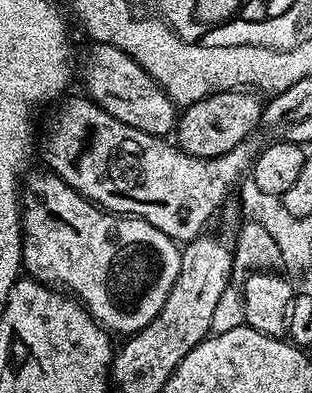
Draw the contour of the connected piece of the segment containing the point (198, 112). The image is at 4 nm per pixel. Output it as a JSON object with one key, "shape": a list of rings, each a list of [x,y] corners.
{"shape":[[[236,90],[233,92],[218,92],[212,96],[207,96],[204,100],[199,100],[195,104],[188,104],[178,113],[177,127],[173,133],[174,139],[177,141],[178,147],[184,152],[205,158],[217,158],[221,154],[229,154],[229,150],[233,150],[233,146],[237,146],[237,142],[246,140],[260,127],[263,118],[264,101],[254,91]]]}

